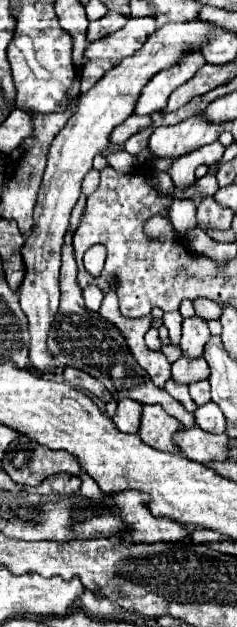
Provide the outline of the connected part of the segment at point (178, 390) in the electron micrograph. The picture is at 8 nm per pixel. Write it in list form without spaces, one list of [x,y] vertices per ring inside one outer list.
[[[170,378],[168,382],[166,382],[166,386],[164,386],[174,398],[178,398],[178,402],[182,402],[184,406],[186,406],[186,410],[190,410],[190,412],[194,412],[196,410],[196,404],[194,404],[194,400],[190,398],[190,394],[188,394],[188,386],[182,386],[182,384],[174,384],[174,380]]]

